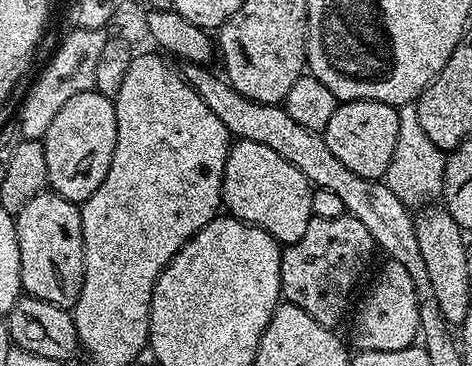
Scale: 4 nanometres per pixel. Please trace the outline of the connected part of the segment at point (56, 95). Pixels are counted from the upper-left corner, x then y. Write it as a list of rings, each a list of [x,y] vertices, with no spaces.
[[[72,28],[68,35],[59,39],[58,45],[53,49],[50,57],[44,63],[42,69],[35,76],[36,83],[28,90],[24,103],[20,106],[20,136],[24,140],[43,139],[46,128],[50,128],[50,120],[58,116],[62,104],[70,100],[70,96],[78,96],[78,92],[86,92],[96,85],[94,71],[98,68],[98,59],[102,47],[110,34],[107,29],[98,28]]]

